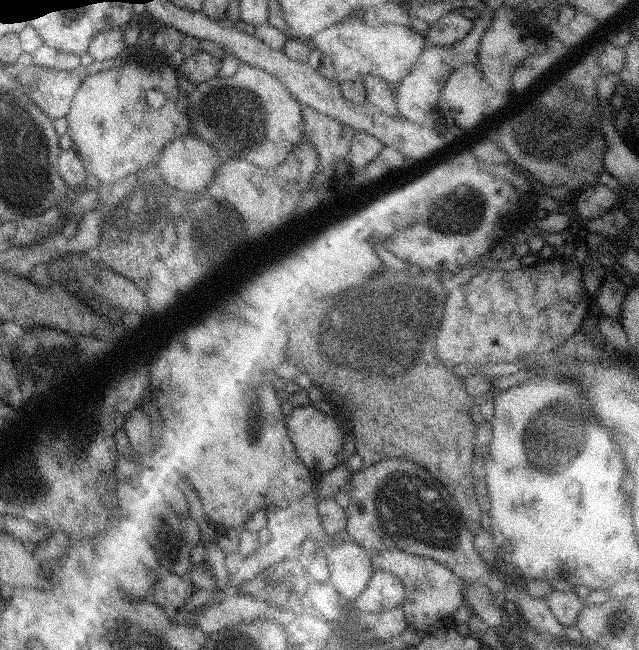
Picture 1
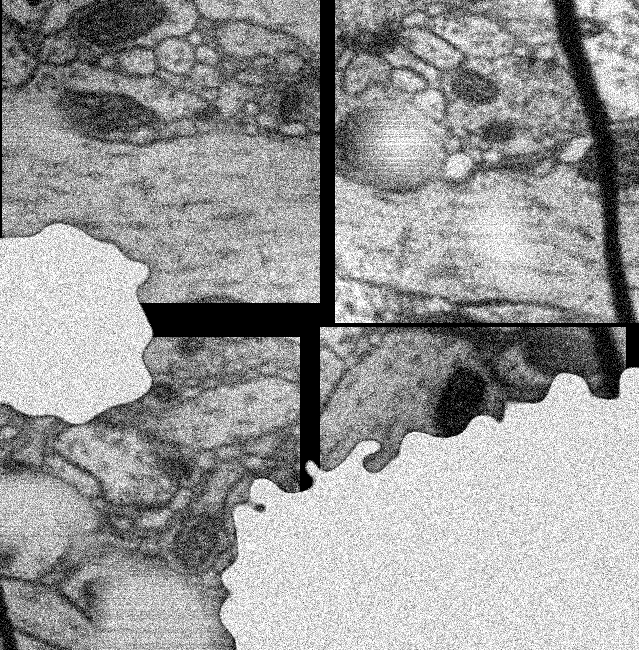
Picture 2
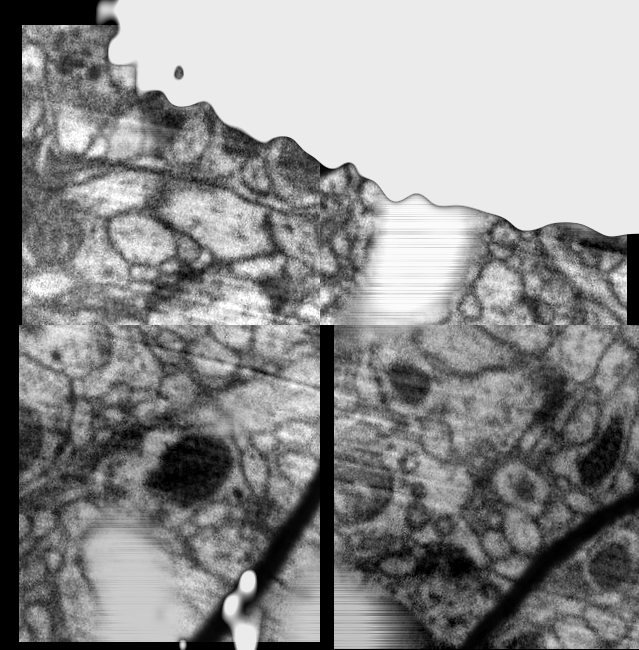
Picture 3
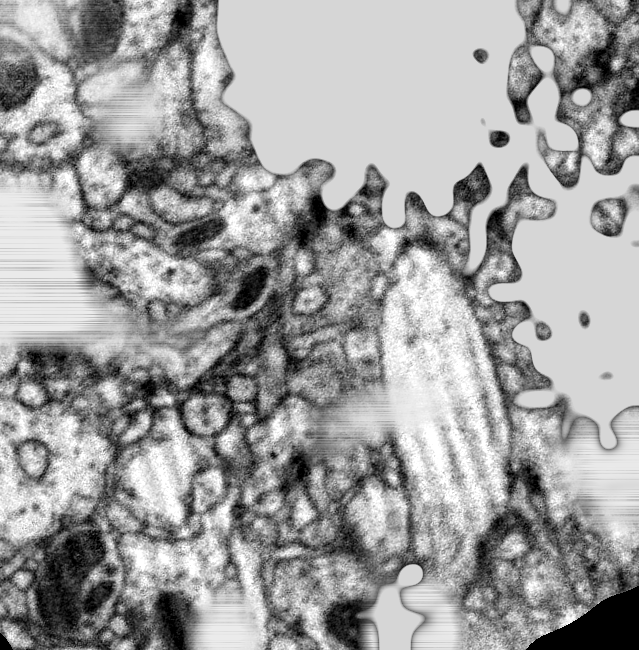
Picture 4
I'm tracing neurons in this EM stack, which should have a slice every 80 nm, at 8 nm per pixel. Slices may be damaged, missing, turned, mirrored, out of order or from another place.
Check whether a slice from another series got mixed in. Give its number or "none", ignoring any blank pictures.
2

